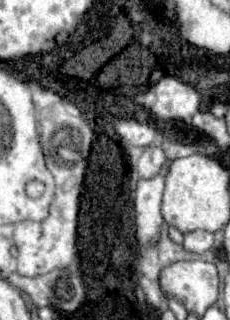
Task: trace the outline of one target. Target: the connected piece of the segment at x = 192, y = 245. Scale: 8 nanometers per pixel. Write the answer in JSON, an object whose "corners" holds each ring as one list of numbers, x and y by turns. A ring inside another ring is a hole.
{"corners":[[193,230,193,232,185,234,183,246,185,246,189,252,203,254,203,252,207,252,207,250,213,246,213,234,207,232,207,230]]}

